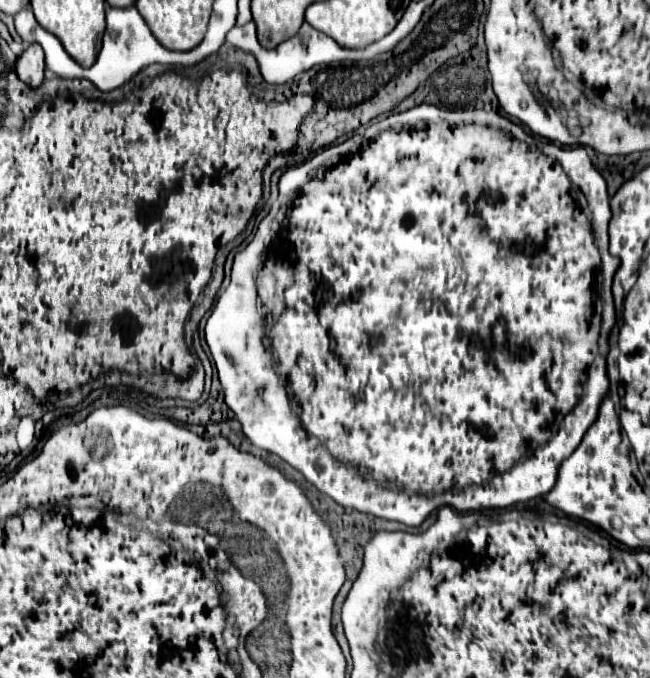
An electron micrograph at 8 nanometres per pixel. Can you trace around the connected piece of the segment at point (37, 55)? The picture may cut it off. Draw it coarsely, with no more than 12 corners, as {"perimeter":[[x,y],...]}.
{"perimeter":[[31,44],[17,60],[17,76],[31,88],[43,84],[45,56]]}

